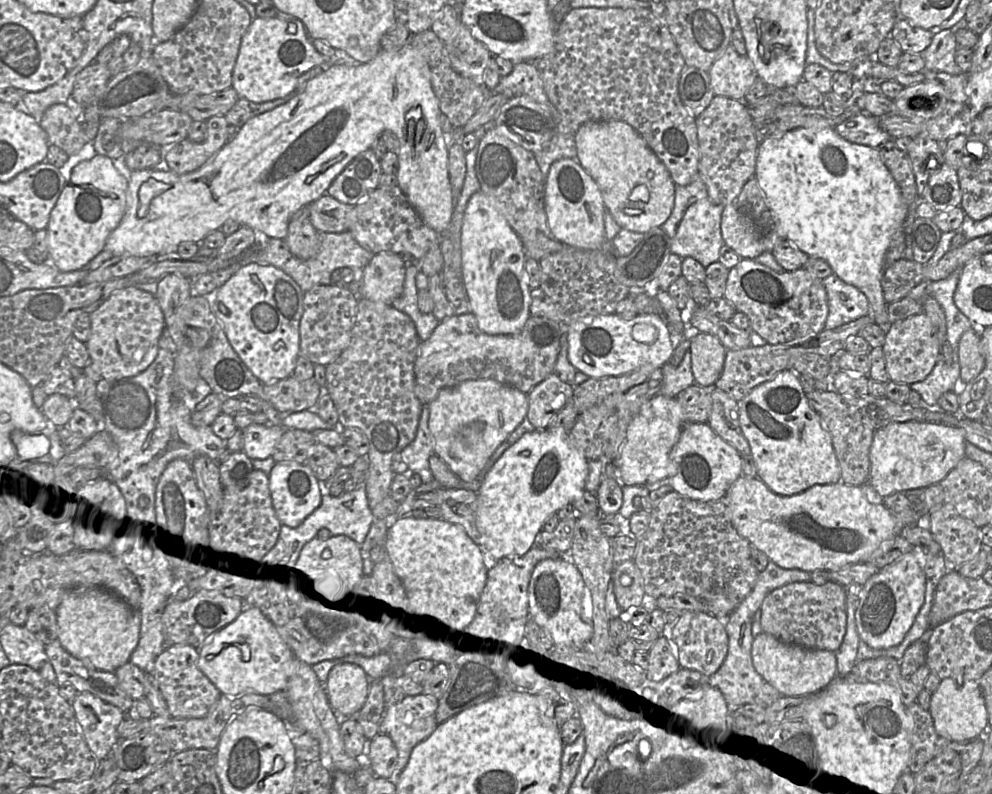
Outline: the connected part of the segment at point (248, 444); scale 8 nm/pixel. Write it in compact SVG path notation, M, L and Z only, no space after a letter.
M252 424L242 430L243 452L251 460L265 460L272 456L285 428L282 425L266 427Z

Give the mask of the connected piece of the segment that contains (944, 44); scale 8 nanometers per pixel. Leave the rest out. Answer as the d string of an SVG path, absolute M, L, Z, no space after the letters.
M962 18L949 29L933 36L931 44L919 53L925 62L925 69L932 72L945 72L951 75L964 73L955 62L955 53L958 48L955 34L959 29L967 27L967 21Z

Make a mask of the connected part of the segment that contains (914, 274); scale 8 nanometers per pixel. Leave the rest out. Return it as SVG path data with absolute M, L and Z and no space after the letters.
M900 259L884 270L882 289L885 301L889 304L906 296L918 284L927 281L924 278L924 264L914 259Z

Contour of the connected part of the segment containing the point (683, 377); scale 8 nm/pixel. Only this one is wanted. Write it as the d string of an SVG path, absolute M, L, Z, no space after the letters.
M688 349L678 365L669 361L662 366L663 385L660 394L670 398L677 395L694 384L694 375L691 367L691 352Z

